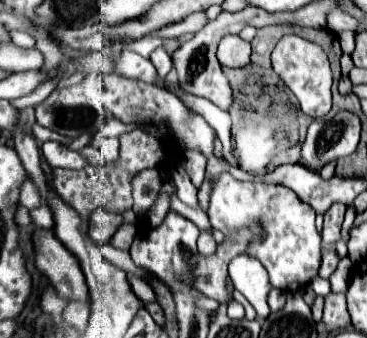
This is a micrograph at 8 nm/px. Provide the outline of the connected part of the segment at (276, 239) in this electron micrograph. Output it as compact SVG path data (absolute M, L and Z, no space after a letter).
M221 175L213 185L207 215L213 227L219 229L225 237L237 229L249 229L253 233L245 255L261 261L269 273L271 287L299 293L317 275L321 263L321 235L315 227L315 211L289 187L247 183L237 181L231 175Z

